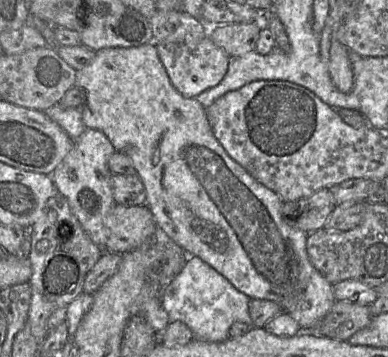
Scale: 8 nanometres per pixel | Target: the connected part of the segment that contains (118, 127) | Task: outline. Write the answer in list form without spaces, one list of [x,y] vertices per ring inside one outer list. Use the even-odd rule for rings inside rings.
[[[151,42],[135,47],[110,47],[95,51],[93,60],[84,68],[76,70],[75,87],[81,93],[82,120],[87,129],[102,131],[114,146],[115,150],[127,155],[133,162],[137,176],[146,190],[146,205],[150,209],[159,235],[170,238],[180,246],[188,256],[197,256],[225,277],[238,291],[250,299],[270,300],[277,303],[300,326],[301,332],[310,332],[316,323],[331,309],[336,301],[332,285],[311,264],[306,251],[308,233],[287,224],[282,215],[283,202],[280,197],[258,181],[256,181],[240,164],[234,161],[215,138],[205,108],[195,98],[184,97],[172,85],[166,69],[162,64],[156,43]]]

